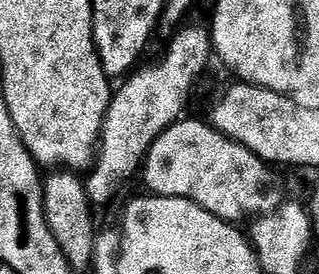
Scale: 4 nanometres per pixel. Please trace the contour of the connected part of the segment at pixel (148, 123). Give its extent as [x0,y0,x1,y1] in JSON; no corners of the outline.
[84,24,214,207]

